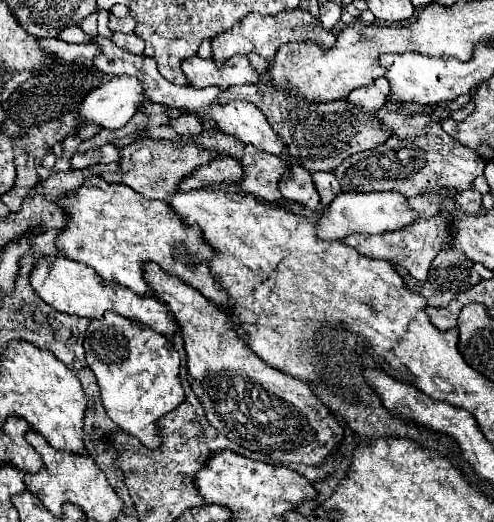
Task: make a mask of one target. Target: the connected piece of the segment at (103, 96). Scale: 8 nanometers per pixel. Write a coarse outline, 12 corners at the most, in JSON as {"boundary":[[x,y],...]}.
{"boundary":[[118,75],[80,105],[82,123],[122,129],[146,91]]}

